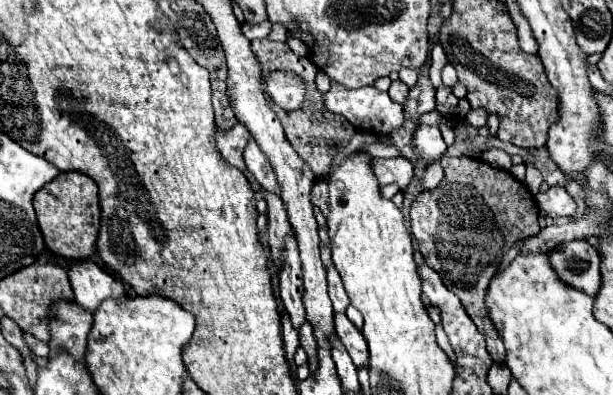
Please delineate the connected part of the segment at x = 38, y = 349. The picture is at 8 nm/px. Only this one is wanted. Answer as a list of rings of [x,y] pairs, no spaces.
[[[25,335],[25,341],[27,341],[29,349],[31,349],[37,357],[47,357],[47,355],[49,355],[49,347],[47,347],[47,343],[37,341],[33,335]]]

